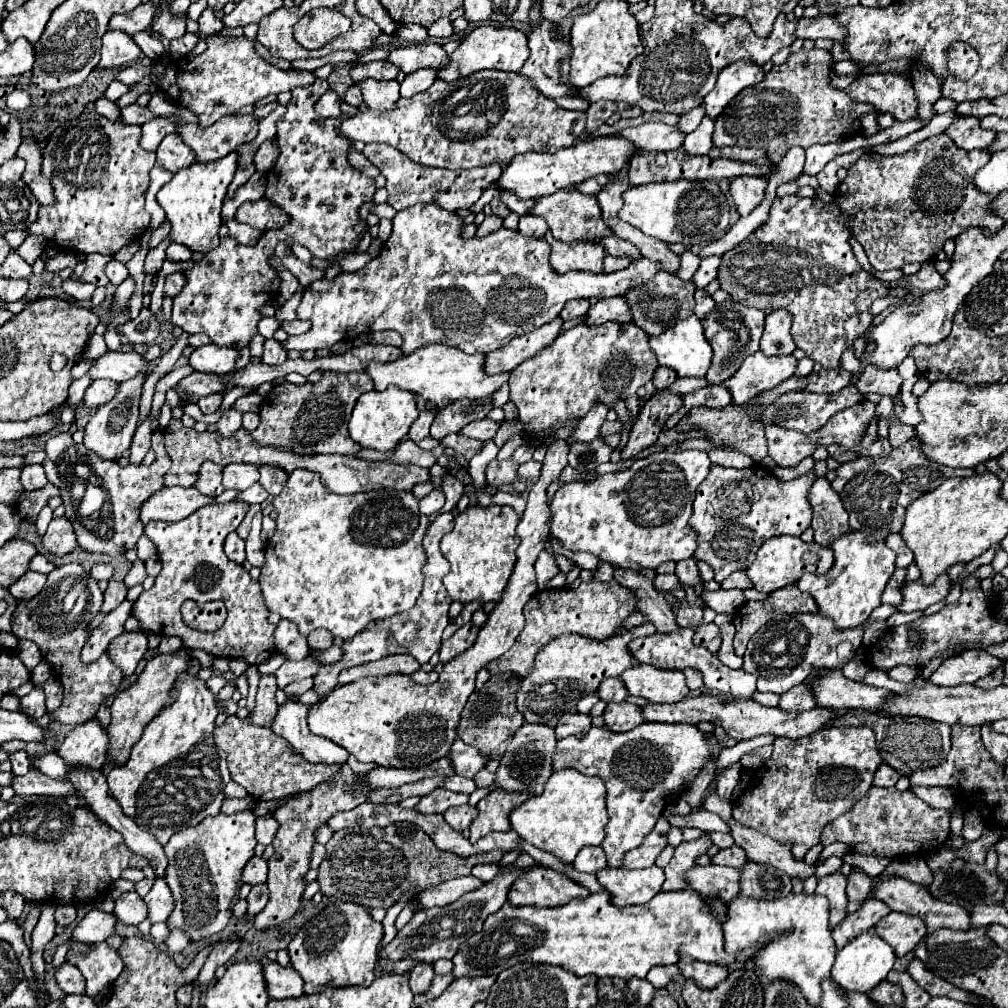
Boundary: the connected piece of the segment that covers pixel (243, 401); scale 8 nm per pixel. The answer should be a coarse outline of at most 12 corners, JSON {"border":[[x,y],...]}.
{"border":[[250,393],[236,399],[236,411],[258,411],[262,397]]}

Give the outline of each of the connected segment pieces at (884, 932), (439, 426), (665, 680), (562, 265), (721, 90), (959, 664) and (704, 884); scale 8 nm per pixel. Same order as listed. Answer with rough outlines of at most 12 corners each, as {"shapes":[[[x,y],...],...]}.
{"shapes":[[[898,911],[876,927],[898,957],[926,937],[926,923]],[[492,397],[454,401],[436,413],[430,437],[440,441],[484,419]],[[636,665],[620,675],[630,695],[678,703],[684,673]],[[544,235],[558,273],[602,273],[604,247]],[[738,61],[722,69],[704,97],[712,121],[748,85],[764,79],[762,67]],[[984,649],[944,659],[930,683],[976,683],[1004,667]],[[694,867],[690,887],[702,897],[738,895],[734,867]]]}

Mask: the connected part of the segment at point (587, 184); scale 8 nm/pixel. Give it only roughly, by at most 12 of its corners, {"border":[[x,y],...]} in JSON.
{"border":[[598,175],[576,185],[580,193],[596,195],[610,175]]}

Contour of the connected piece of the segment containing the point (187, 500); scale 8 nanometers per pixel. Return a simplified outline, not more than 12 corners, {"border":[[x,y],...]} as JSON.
{"border":[[166,487],[142,505],[142,523],[186,519],[214,497]]}

